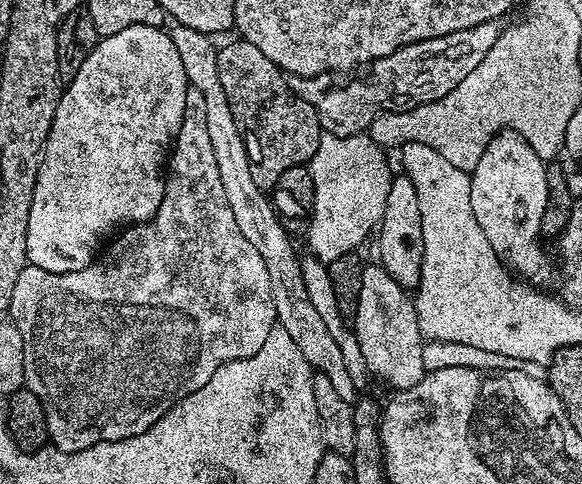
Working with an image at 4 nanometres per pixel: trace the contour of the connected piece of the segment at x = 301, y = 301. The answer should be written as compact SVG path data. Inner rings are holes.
M174 24L169 29L169 34L176 46L176 54L180 54L180 62L184 62L187 85L200 90L204 98L208 138L212 141L212 154L216 154L216 166L220 170L224 198L228 198L228 206L232 206L232 218L236 218L240 234L248 238L248 242L252 242L252 250L256 250L256 254L264 258L277 327L284 329L288 338L296 342L296 350L300 350L304 362L308 362L317 375L323 376L346 404L353 405L356 400L356 386L344 366L340 348L333 341L332 334L328 334L320 314L316 314L316 309L312 307L312 302L308 302L308 290L304 290L302 278L302 260L294 253L294 244L290 241L293 240L291 233L286 231L282 221L278 219L271 197L256 186L256 182L252 182L252 170L242 135L232 118L228 98L224 98L224 86L220 86L218 48L210 41L213 39L207 33L197 32L183 24Z

